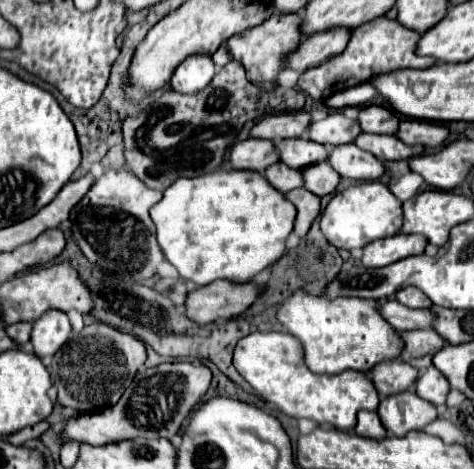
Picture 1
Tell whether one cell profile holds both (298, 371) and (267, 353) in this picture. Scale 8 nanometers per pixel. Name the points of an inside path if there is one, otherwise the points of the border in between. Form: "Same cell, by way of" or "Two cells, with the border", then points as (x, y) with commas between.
Same cell, by way of (292, 370)

